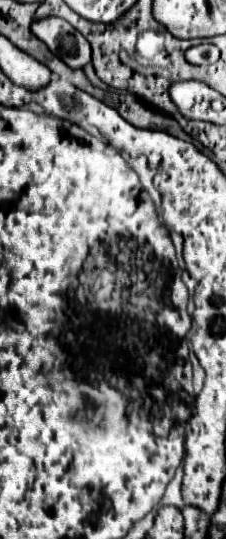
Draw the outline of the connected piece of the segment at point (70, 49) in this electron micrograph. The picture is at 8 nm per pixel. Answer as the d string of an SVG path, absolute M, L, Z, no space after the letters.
M47 16L31 24L31 32L47 44L47 48L57 54L69 68L83 68L91 62L91 46L85 36L75 30L67 20L57 16Z

